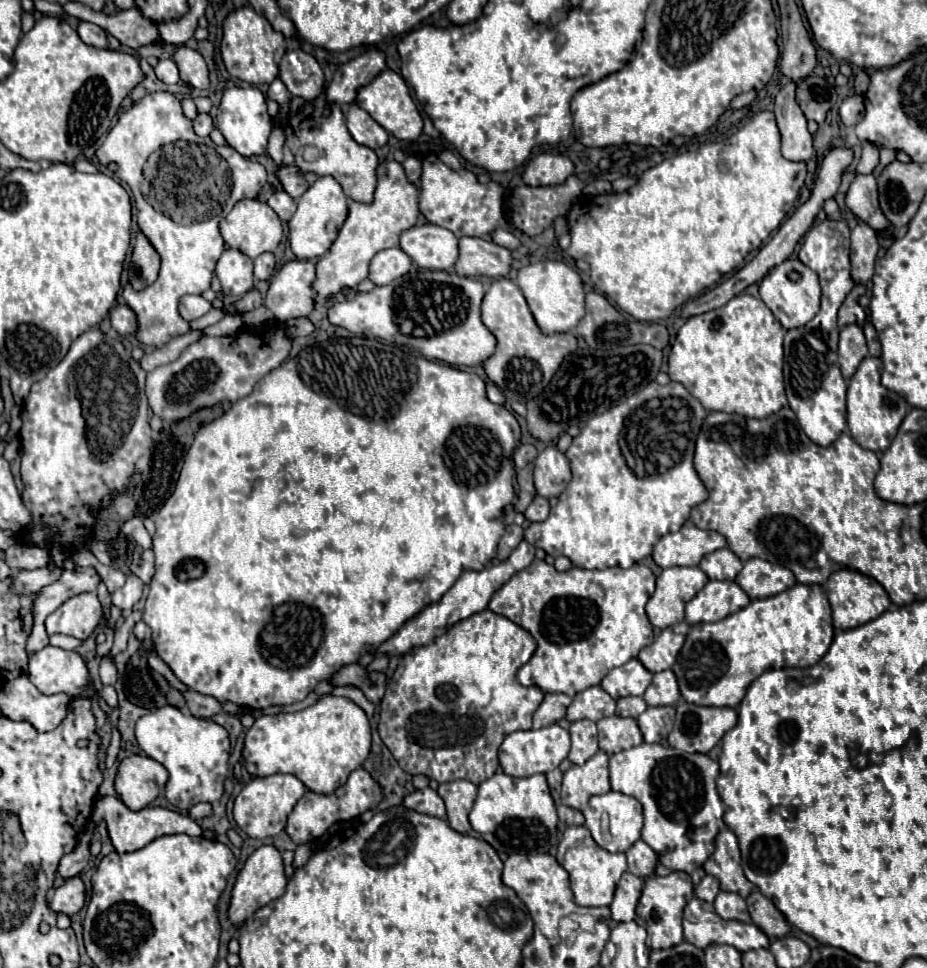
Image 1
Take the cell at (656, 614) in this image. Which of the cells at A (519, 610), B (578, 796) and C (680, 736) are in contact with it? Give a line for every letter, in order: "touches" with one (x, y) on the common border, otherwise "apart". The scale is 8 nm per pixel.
A: touches (647, 602)
B: apart
C: apart

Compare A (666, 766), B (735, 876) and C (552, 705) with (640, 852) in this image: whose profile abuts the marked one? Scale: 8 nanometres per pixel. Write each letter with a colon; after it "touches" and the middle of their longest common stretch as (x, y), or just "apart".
A: touches (651, 848)
B: apart
C: apart

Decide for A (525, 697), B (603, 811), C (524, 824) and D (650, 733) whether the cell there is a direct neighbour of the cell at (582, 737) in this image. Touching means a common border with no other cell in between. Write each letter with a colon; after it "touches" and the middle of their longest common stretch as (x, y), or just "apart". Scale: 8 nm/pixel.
A: apart
B: apart
C: apart
D: apart

